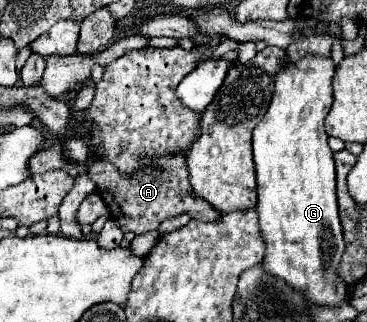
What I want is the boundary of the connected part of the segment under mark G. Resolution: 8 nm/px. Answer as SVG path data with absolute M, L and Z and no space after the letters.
M307 56L297 66L285 66L275 78L275 94L263 120L253 130L253 158L257 168L257 214L259 230L265 242L263 270L275 278L285 280L293 292L303 294L317 306L339 306L349 300L347 284L337 274L345 242L339 222L337 196L335 196L335 164L333 152L327 146L327 132L323 128L325 116L333 104L331 80L335 66L331 58Z

